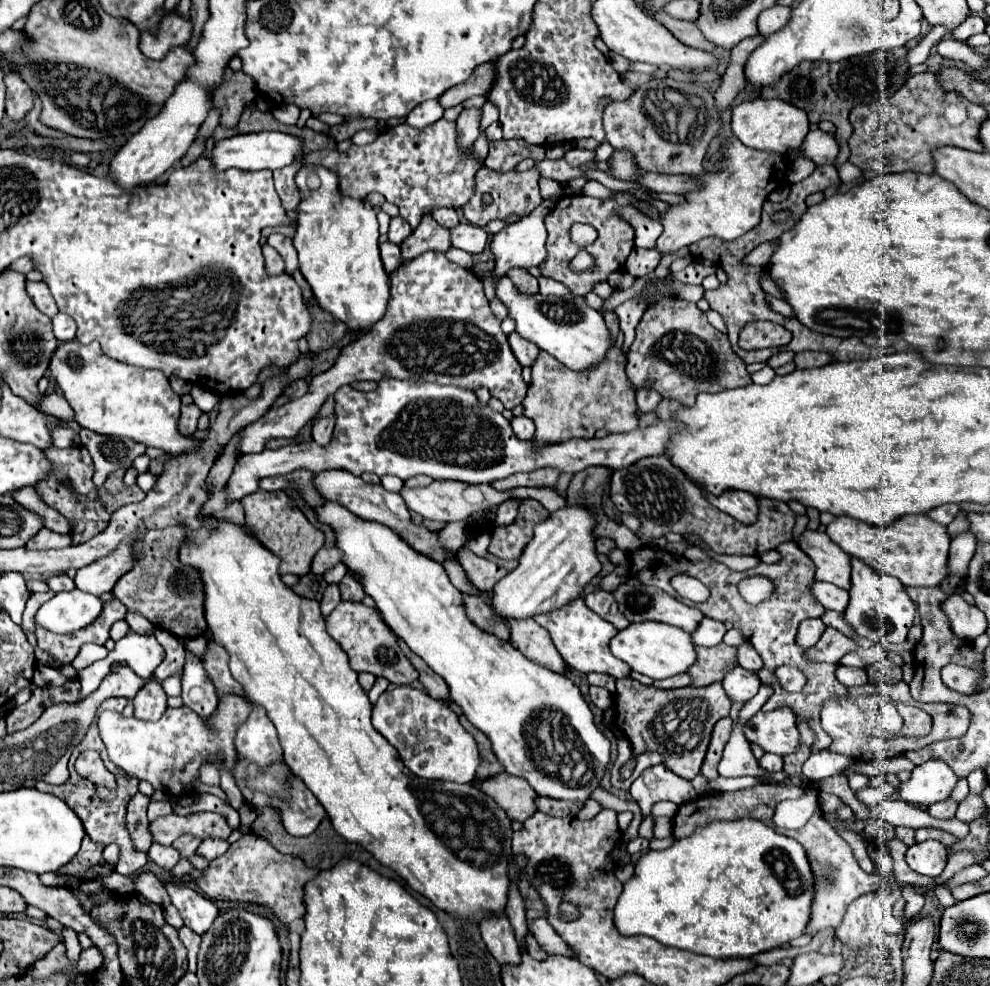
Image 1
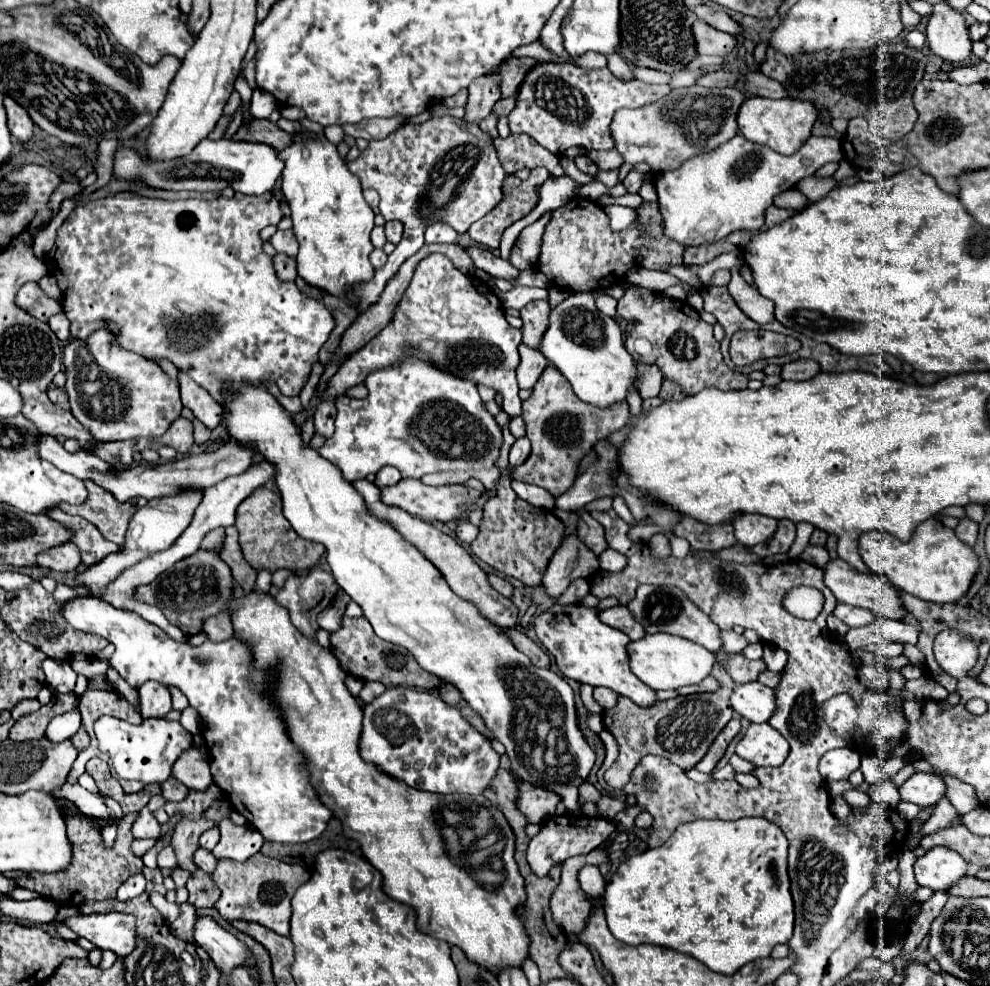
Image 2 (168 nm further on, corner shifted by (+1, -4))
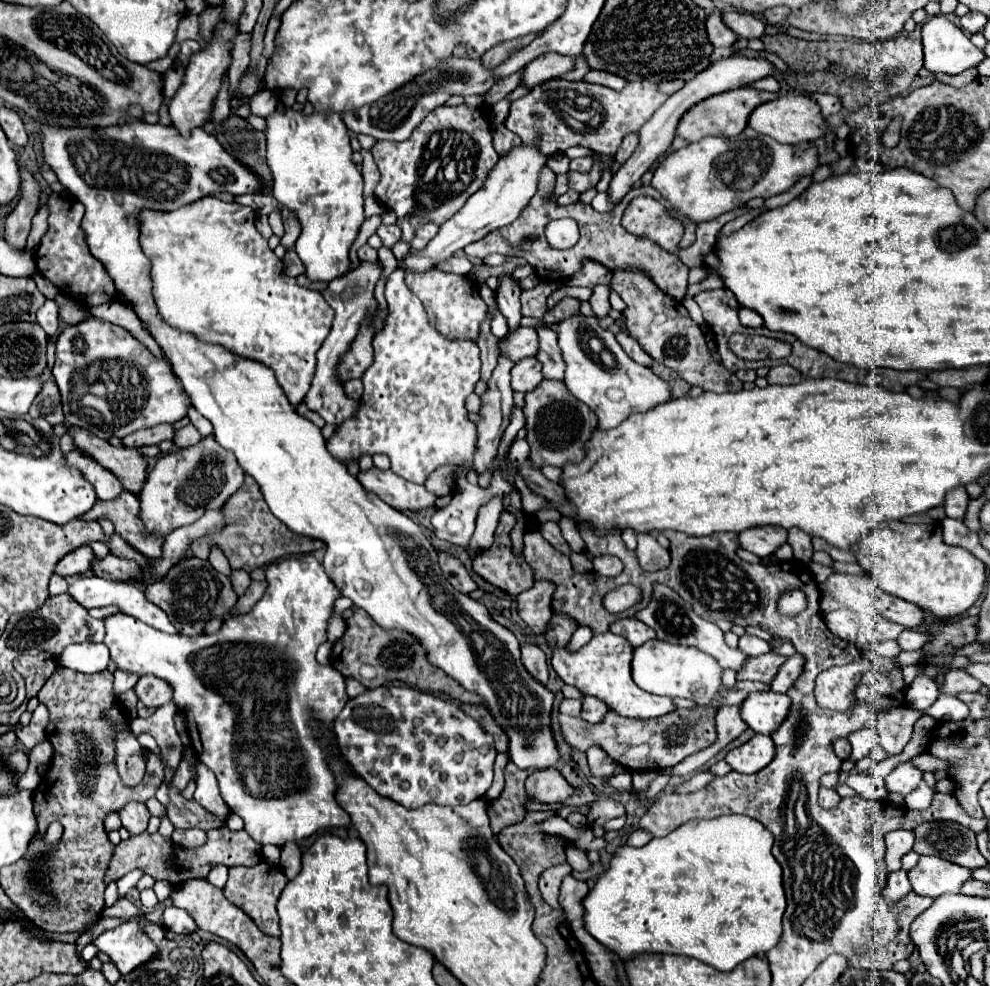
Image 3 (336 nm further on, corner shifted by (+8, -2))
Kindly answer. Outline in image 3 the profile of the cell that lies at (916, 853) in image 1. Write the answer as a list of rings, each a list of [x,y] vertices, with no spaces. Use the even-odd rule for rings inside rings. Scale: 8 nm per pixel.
[[[924,855],[916,867],[908,871],[908,879],[918,895],[936,899],[942,893],[960,893],[962,883],[970,879],[970,869],[936,855]]]

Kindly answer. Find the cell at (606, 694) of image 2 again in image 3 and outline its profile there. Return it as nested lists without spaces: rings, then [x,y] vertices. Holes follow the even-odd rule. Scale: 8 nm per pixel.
[[[586,695],[582,701],[582,715],[580,717],[584,717],[588,723],[598,723],[606,715],[606,711],[608,711],[606,703],[602,703],[600,699],[596,699],[592,695]]]

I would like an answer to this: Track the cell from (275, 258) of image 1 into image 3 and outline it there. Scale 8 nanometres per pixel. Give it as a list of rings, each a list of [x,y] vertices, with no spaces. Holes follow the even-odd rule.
[[[288,249],[288,251],[286,251],[286,255],[284,255],[282,263],[284,263],[286,273],[288,273],[288,275],[292,275],[292,277],[298,277],[298,275],[302,275],[302,273],[304,273],[304,265],[302,265],[300,257],[294,253],[294,249]]]

